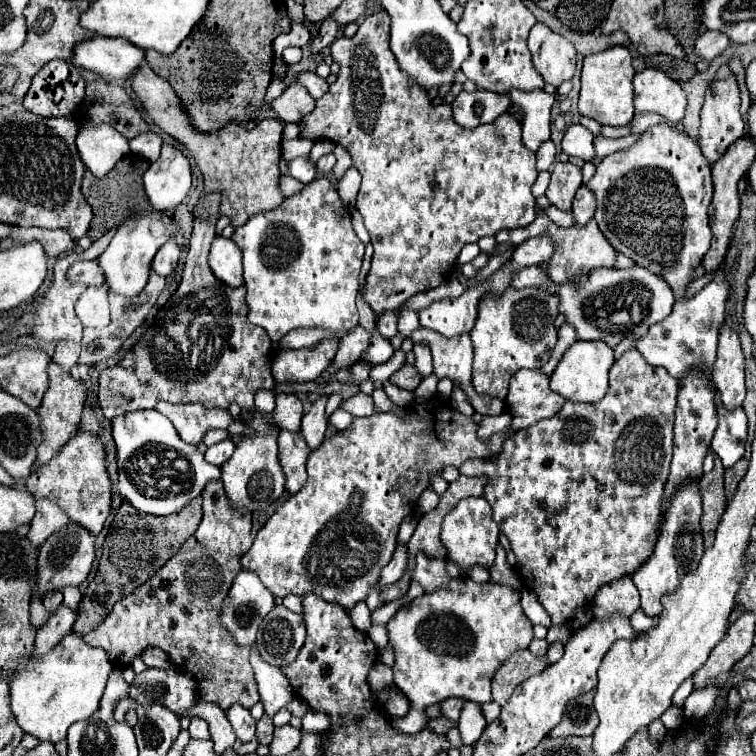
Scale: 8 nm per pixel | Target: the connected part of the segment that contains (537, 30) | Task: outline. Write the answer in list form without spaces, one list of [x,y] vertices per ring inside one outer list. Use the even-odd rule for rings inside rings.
[[[536,23],[528,35],[528,49],[532,63],[546,83],[558,87],[572,79],[576,71],[576,49],[562,35],[554,33],[548,25]]]

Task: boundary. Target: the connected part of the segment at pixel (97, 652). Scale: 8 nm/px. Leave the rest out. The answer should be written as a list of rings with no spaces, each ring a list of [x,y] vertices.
[[[68,633],[42,657],[20,657],[10,681],[10,709],[16,723],[24,733],[30,733],[40,741],[62,741],[72,723],[88,719],[100,707],[112,669],[114,665],[106,651],[86,645],[76,633]]]

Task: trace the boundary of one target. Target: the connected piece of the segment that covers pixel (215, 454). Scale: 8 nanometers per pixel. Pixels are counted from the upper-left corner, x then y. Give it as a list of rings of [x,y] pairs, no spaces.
[[[226,439],[226,441],[220,441],[220,443],[212,445],[212,447],[208,447],[204,455],[206,455],[208,463],[220,467],[222,463],[226,463],[226,459],[230,459],[232,453],[234,453],[234,441]]]

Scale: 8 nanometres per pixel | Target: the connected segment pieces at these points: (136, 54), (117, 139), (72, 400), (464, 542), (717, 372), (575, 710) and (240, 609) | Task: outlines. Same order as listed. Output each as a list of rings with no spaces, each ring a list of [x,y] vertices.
[[[94,37],[78,41],[72,49],[70,65],[76,69],[92,71],[104,79],[122,79],[128,81],[138,65],[144,61],[144,51],[132,45],[126,39],[114,37]]]
[[[86,123],[78,131],[78,153],[86,169],[96,177],[104,177],[130,151],[128,139],[110,123]]]
[[[50,361],[48,365],[48,379],[50,379],[50,387],[44,393],[44,401],[38,409],[40,415],[40,425],[44,431],[44,443],[38,447],[38,459],[36,459],[36,467],[42,463],[48,463],[58,449],[78,431],[80,425],[80,415],[84,409],[84,401],[86,401],[86,385],[82,379],[72,377],[64,367],[60,367],[58,363]]]
[[[466,497],[462,499],[442,521],[440,541],[446,549],[446,559],[452,561],[462,575],[468,575],[472,567],[490,569],[496,557],[500,529],[492,517],[490,503],[484,497]]]
[[[724,325],[718,339],[718,357],[714,363],[714,385],[726,409],[742,405],[744,389],[744,353],[738,333]]]
[[[594,689],[590,693],[584,693],[582,697],[576,697],[574,701],[568,701],[566,713],[562,721],[550,731],[554,737],[588,737],[598,727],[598,715],[592,705],[594,701]]]
[[[242,569],[234,577],[228,597],[224,599],[224,605],[222,605],[222,615],[218,615],[218,617],[222,621],[222,627],[226,627],[230,631],[230,637],[236,645],[250,647],[256,641],[256,631],[258,631],[260,621],[264,619],[266,613],[270,613],[272,607],[274,607],[274,595],[262,585],[262,581],[258,579],[256,573]]]

